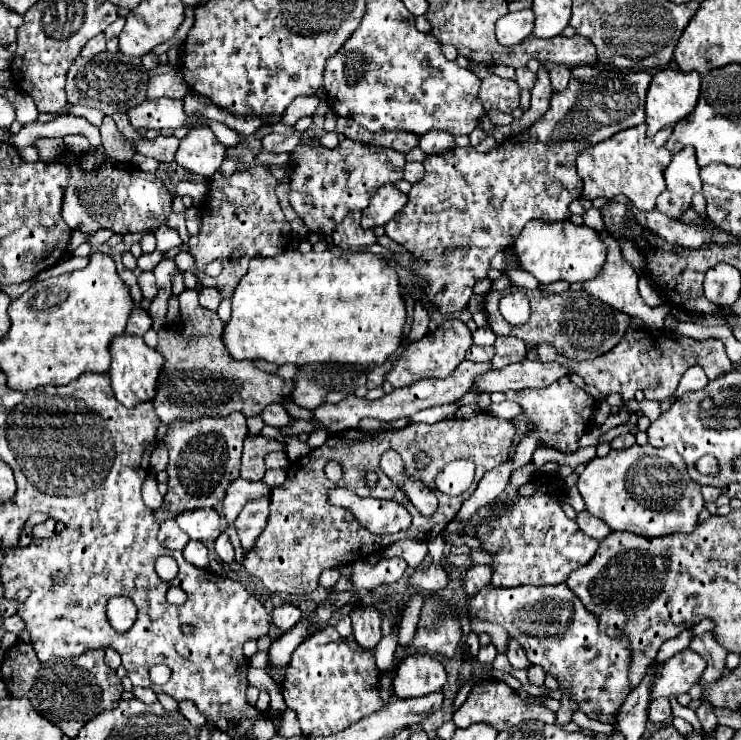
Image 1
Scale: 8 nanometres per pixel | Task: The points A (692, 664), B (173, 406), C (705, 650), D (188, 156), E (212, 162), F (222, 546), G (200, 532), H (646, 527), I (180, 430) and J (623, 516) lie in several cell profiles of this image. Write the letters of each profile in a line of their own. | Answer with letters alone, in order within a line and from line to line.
A
B
C
D E
F
G
H J
I

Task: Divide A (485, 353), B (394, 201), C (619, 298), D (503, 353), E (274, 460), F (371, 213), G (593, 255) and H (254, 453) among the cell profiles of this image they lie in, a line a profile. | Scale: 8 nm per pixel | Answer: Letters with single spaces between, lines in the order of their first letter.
A
B F
C
D
E
G
H

